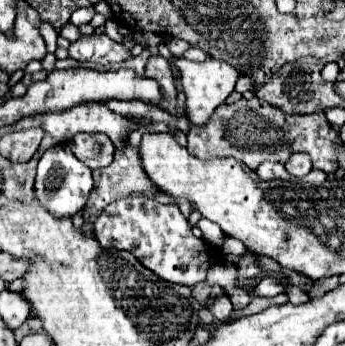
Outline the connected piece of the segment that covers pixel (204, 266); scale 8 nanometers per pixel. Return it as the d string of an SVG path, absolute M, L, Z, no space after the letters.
M128 196L104 208L94 222L94 236L102 248L128 250L148 270L166 282L194 286L206 278L206 272L220 258L218 252L204 240L194 238L192 226L177 205L165 205L146 196Z

